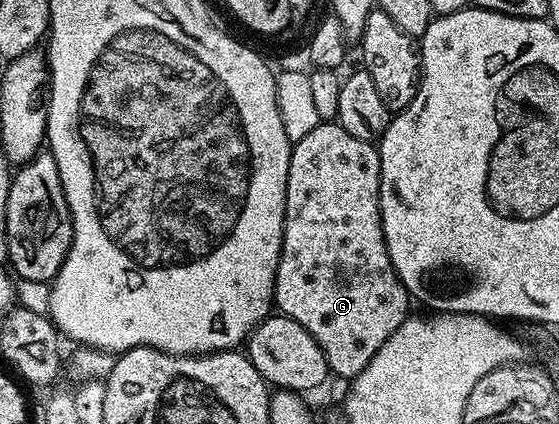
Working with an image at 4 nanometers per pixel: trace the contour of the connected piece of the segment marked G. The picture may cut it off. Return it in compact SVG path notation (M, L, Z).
M321 122L305 138L294 141L289 158L289 178L285 190L285 226L279 265L275 275L274 307L293 322L301 322L321 346L332 373L344 378L361 374L365 366L385 346L389 334L409 315L409 297L385 246L381 226L381 158L370 140L353 138L337 122Z

